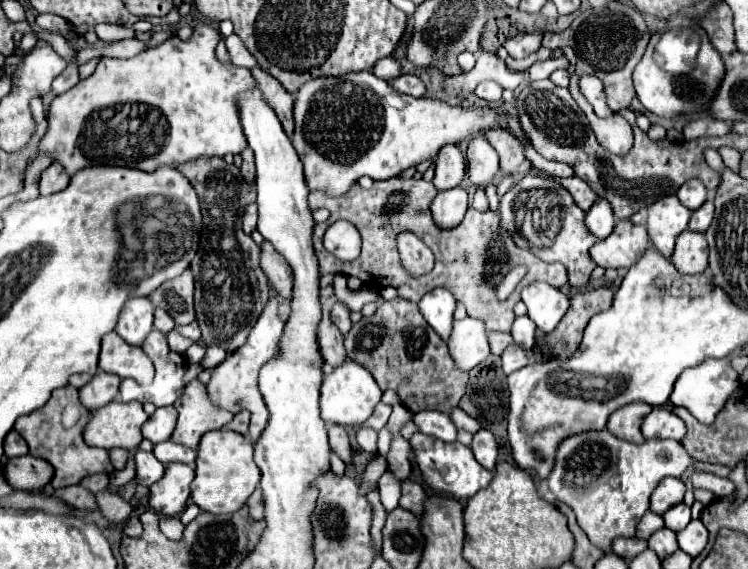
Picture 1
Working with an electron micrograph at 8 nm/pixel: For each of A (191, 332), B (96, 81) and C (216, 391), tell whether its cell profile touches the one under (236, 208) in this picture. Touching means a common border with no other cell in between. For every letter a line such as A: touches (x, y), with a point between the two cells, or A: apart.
A: touches (199, 329)
B: touches (200, 158)
C: touches (253, 324)

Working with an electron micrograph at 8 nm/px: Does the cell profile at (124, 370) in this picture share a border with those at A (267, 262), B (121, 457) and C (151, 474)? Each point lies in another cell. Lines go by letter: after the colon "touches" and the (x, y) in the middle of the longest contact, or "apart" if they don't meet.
A: apart
B: apart
C: apart

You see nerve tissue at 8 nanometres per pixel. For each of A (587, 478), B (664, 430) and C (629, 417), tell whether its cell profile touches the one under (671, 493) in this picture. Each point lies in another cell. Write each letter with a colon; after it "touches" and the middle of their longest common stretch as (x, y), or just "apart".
A: touches (657, 485)
B: apart
C: apart

